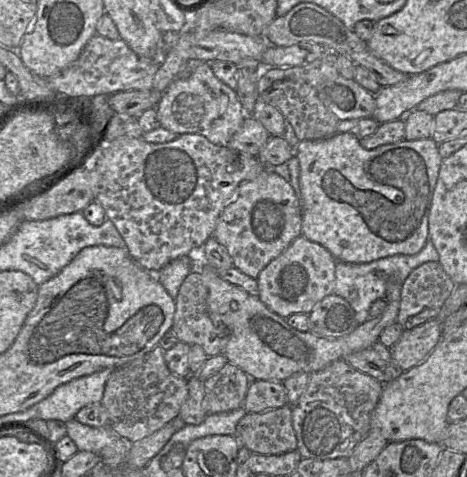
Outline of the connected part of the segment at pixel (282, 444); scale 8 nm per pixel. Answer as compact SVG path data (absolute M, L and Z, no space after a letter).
M291 406L246 413L237 423L235 437L252 454L280 455L297 450Z

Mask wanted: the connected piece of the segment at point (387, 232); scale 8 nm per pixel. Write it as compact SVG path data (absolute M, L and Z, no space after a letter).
M336 133L331 137L317 141L301 141L295 149L294 156L300 165L300 191L302 228L301 236L326 248L337 260L345 263L370 263L394 255L415 255L419 253L429 239L428 218L432 196L443 159L439 155L438 145L432 139L403 140L393 144L379 146L372 150L363 148L360 138L355 133Z

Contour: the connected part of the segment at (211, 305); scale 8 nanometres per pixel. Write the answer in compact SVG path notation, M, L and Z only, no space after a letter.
M196 263L196 270L200 272L208 291L207 306L211 320L216 326L225 325L230 330L230 338L222 355L252 380L283 382L297 372L317 372L336 360L345 359L351 353L369 348L379 341L380 334L387 326L397 322L402 285L393 280L387 283L384 298L387 307L381 315L357 324L357 328L346 336L325 338L291 327L284 318L268 309L258 297L253 297L242 288L221 279L210 266Z

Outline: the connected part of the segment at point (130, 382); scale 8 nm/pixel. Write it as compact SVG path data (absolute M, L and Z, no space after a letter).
M156 346L142 357L113 369L106 382L101 403L108 412L110 427L129 442L136 442L151 435L178 417L180 408L188 397L187 378L178 377L168 369L164 351L160 346Z

